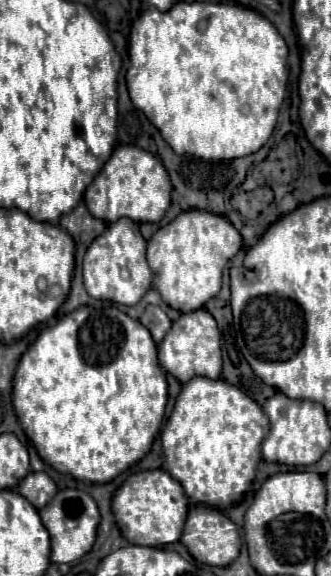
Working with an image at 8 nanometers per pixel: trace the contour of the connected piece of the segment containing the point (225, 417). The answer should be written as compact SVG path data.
M195 377L187 381L175 401L173 413L163 427L163 453L167 461L167 471L175 477L185 489L187 497L195 503L203 503L215 509L231 509L243 493L249 489L255 479L257 463L261 461L261 441L269 431L267 415L259 407L257 401L249 399L239 387L223 381L223 379L207 379Z

